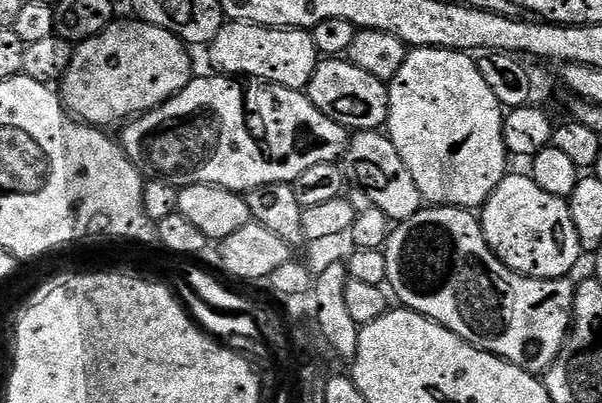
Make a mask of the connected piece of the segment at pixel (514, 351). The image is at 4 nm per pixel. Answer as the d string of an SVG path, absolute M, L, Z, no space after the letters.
M440 205L438 207L424 207L420 209L418 213L415 213L413 216L411 216L409 219L405 219L404 221L398 222L398 224L396 224L394 228L392 228L391 236L387 239L386 246L383 249L383 254L385 255L385 263L387 264L386 284L389 286L389 289L391 285L392 290L390 289L390 292L393 294L393 297L393 292L395 292L395 297L397 300L399 300L396 302L398 302L400 306L412 309L414 313L420 313L422 317L427 317L431 321L436 321L438 325L444 325L446 329L448 329L449 331L453 331L456 335L458 335L458 337L460 337L461 339L465 339L473 347L477 347L478 349L484 349L487 353L493 354L494 357L500 357L501 359L505 359L509 363L513 363L517 367L521 367L527 373L533 373L536 375L546 374L547 370L550 369L552 363L554 363L555 360L557 360L557 358L559 357L559 352L563 350L563 345L567 341L567 335L571 331L571 323L575 316L576 282L574 280L571 281L571 279L568 279L567 277L554 277L553 279L545 279L544 277L526 277L524 273L518 273L517 271L513 271L511 268L509 268L508 265L503 262L502 259L500 259L500 257L498 257L498 255L496 255L496 253L494 253L494 251L491 250L491 248L489 247L489 243L487 242L487 240L485 239L485 235L483 234L483 227L480 218L476 216L476 214L472 212L472 210L453 209L449 205Z

